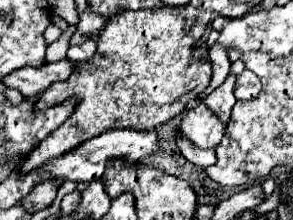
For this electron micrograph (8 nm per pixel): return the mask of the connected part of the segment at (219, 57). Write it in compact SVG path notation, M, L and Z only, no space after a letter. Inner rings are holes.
M217 43L209 51L210 61L212 62L212 78L209 86L199 94L198 98L203 100L215 88L220 86L230 73L231 62L227 57L225 49Z

